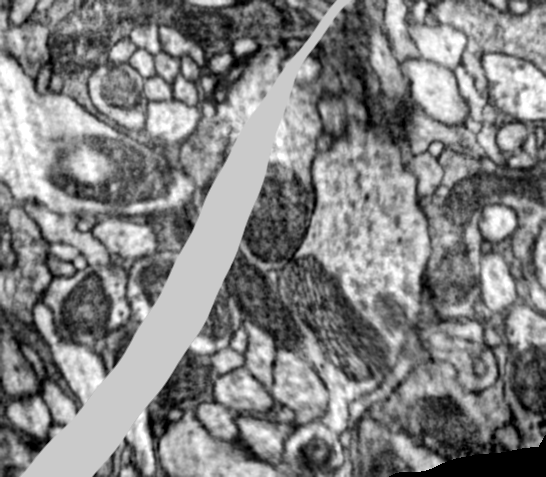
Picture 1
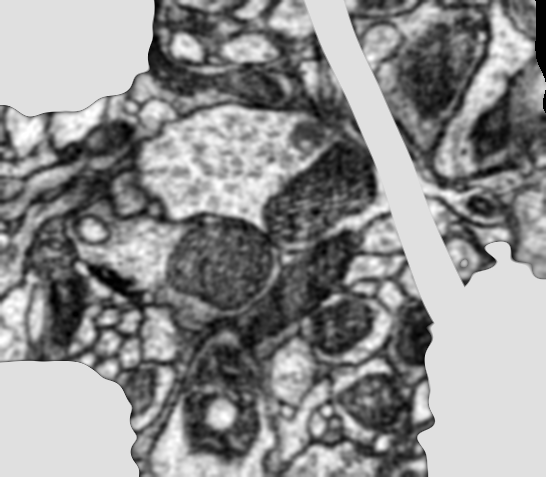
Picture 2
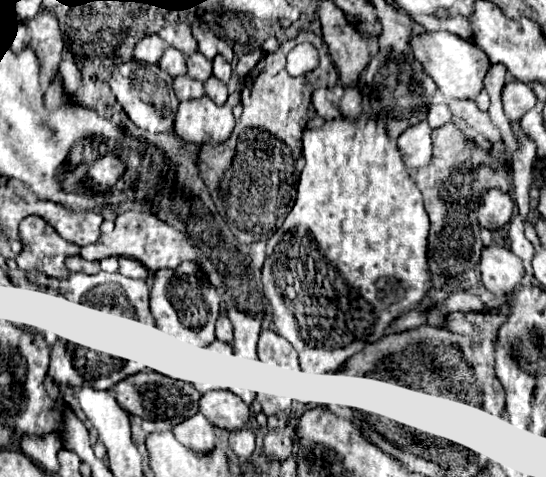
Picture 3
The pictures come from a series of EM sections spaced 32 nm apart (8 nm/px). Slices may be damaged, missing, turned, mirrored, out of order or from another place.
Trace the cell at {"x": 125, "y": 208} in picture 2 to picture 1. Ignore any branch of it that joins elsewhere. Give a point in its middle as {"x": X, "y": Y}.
{"x": 335, "y": 115}

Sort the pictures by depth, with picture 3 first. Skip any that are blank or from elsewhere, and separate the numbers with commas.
3, 2, 1

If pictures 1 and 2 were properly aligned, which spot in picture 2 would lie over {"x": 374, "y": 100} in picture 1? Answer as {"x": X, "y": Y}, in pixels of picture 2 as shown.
{"x": 102, "y": 171}

